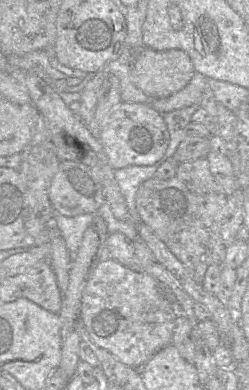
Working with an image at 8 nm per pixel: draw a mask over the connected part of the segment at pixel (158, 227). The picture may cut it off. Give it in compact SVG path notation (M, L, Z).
M206 157L179 163L173 177L159 180L154 177L145 180L135 197L138 220L143 222L187 268L192 278L202 283L207 268L212 264L222 265L226 246L220 229L224 217L227 195L212 176Z

